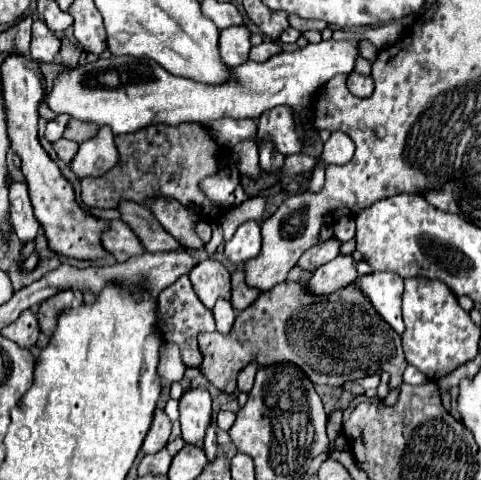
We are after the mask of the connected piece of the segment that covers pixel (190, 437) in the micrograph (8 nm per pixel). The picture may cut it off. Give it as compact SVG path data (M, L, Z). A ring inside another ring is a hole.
M187 390L179 402L183 440L193 446L203 446L207 428L211 426L211 396L207 390Z

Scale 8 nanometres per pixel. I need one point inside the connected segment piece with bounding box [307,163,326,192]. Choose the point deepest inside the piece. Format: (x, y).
(317, 181)

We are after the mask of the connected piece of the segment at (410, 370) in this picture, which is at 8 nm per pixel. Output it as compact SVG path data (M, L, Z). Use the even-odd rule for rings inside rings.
M407 366L405 374L403 374L403 382L413 386L419 386L419 384L425 384L427 382L427 376L423 376L419 370L413 366Z

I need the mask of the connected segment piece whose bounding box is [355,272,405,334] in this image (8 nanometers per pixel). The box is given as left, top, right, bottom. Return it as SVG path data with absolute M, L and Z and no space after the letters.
M371 272L367 276L359 276L355 286L395 332L401 334L405 330L401 318L403 278L399 278L395 272Z

